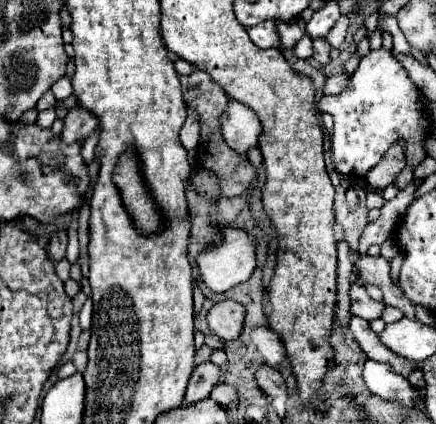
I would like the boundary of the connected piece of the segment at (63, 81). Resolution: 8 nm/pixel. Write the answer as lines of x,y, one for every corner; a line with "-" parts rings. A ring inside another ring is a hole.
61,77
61,79
51,87
51,91
55,93
55,99
57,99
57,101
65,101
65,99
73,93
73,89
71,89
71,79

